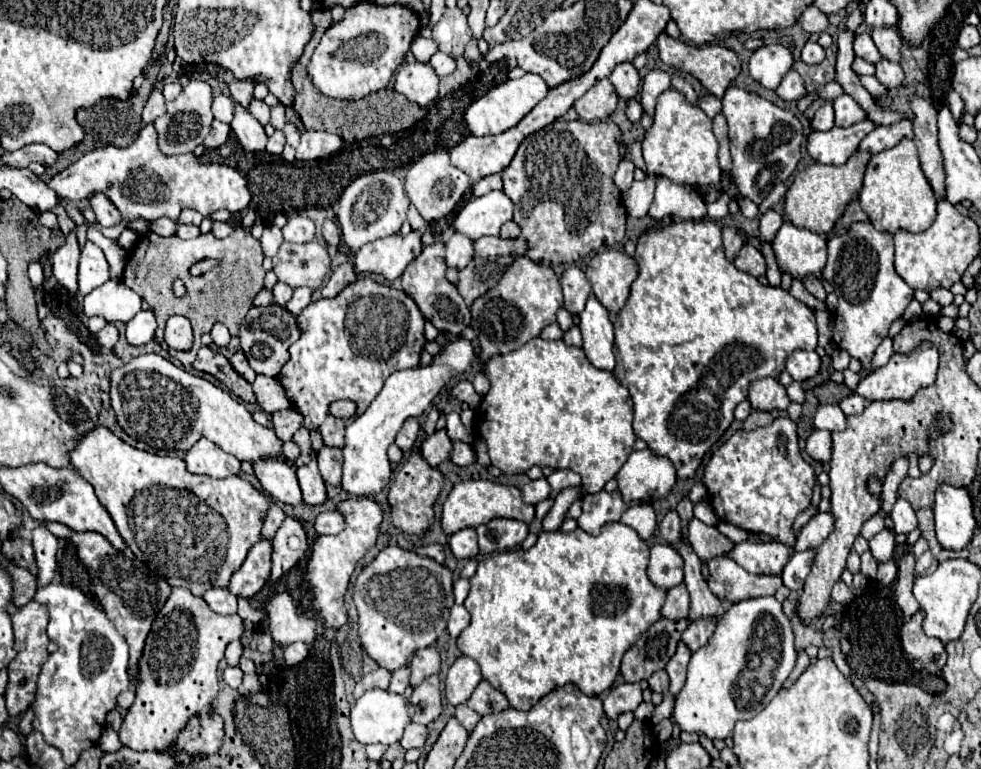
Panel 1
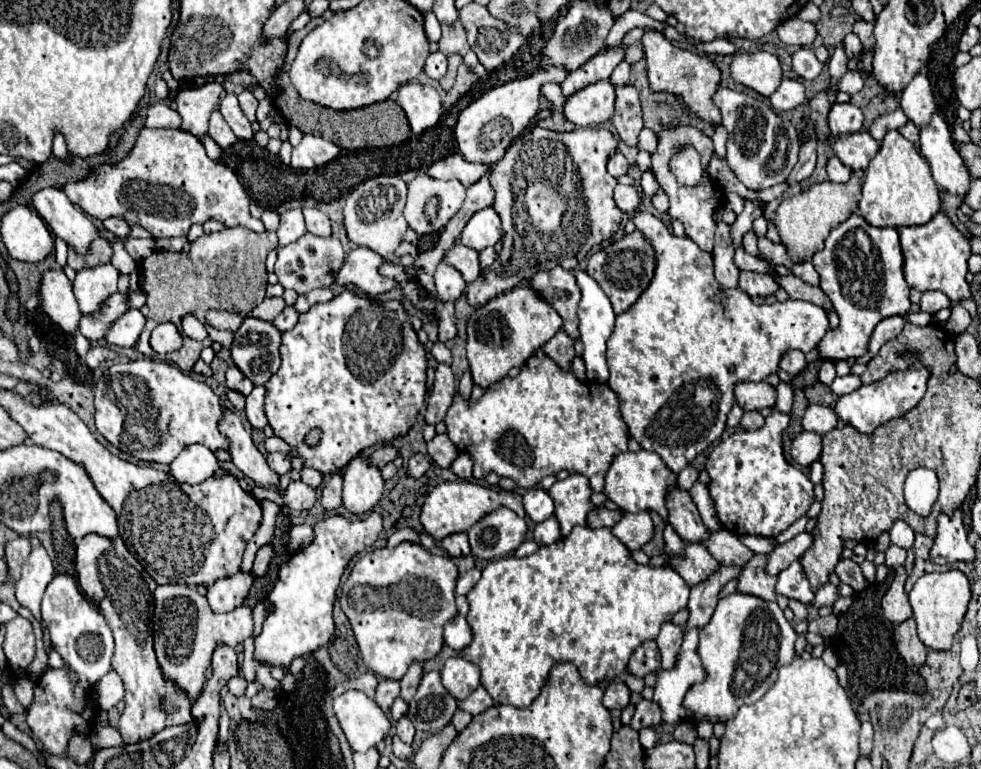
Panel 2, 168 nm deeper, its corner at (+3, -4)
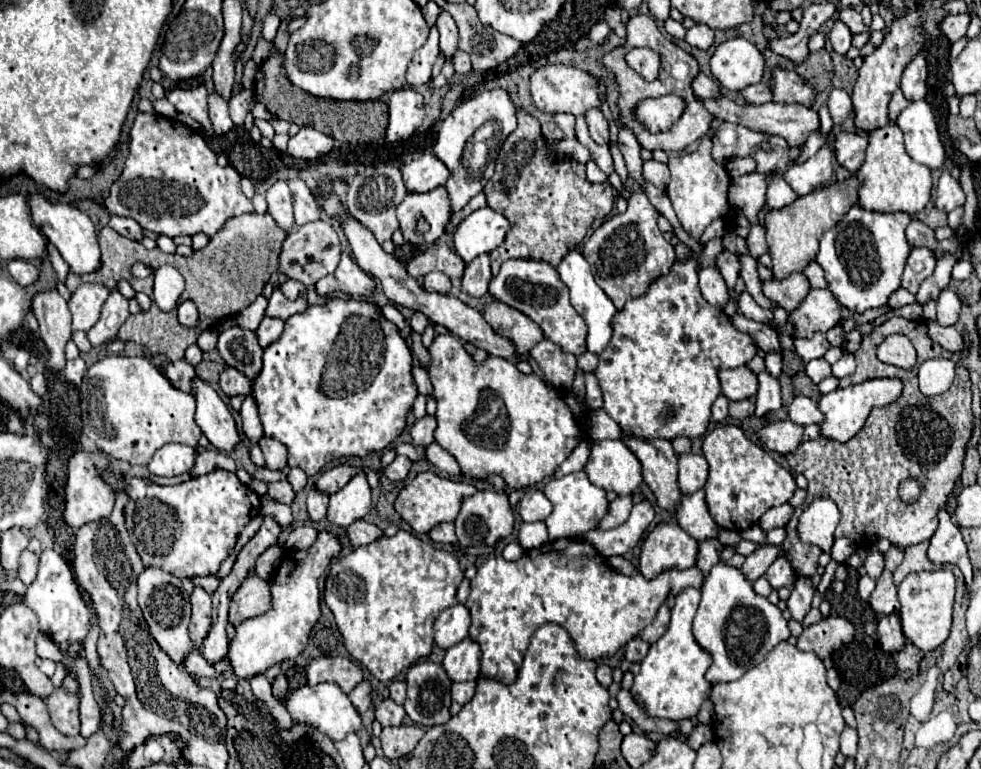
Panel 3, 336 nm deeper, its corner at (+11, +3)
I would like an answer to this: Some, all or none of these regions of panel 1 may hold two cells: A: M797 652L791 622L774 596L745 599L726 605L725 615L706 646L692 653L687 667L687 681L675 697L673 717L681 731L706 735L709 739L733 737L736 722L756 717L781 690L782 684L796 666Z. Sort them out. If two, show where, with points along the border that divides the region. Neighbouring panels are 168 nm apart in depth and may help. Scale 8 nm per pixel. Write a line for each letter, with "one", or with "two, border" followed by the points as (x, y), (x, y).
A: one

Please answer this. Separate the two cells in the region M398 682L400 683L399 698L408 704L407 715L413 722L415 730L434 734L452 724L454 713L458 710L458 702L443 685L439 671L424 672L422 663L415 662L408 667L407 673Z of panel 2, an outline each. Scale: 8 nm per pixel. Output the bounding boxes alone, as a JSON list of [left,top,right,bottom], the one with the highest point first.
[[399,662,424,703],[407,670,458,734]]

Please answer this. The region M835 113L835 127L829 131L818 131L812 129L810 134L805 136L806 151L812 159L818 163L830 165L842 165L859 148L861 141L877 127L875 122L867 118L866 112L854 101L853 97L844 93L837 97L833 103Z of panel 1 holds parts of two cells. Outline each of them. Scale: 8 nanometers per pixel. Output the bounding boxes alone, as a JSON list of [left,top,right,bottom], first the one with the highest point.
[[833,93,867,127],[805,118,877,165]]

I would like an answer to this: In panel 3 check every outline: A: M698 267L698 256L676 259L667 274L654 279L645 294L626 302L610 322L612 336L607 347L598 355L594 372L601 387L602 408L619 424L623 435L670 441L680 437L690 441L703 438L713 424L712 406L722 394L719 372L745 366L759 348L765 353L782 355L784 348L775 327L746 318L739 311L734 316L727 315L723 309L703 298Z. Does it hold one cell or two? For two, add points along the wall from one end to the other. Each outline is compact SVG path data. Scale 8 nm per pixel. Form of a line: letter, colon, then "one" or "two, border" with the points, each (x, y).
A: two, border (732, 316), (732, 323), (737, 328), (750, 333), (759, 347)

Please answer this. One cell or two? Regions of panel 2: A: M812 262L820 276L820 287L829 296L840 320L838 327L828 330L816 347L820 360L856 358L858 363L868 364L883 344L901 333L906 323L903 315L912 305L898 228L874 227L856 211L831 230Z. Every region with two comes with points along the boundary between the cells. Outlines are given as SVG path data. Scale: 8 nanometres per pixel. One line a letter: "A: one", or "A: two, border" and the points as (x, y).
A: two, border (902, 316), (894, 314), (883, 318), (872, 330), (864, 353), (856, 358)

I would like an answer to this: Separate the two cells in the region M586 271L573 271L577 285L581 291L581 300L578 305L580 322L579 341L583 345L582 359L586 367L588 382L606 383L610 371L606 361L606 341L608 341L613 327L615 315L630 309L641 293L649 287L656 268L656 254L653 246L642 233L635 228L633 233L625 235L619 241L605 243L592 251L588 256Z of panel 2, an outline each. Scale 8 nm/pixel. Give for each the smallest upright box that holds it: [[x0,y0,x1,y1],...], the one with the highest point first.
[[586,228,657,315],[573,269,616,383]]

